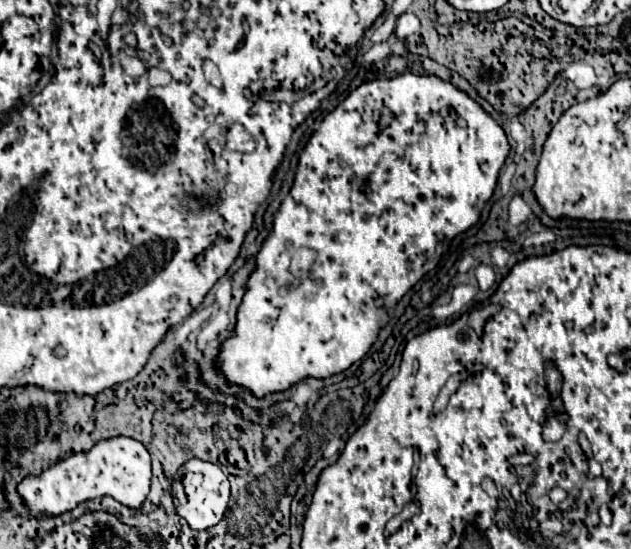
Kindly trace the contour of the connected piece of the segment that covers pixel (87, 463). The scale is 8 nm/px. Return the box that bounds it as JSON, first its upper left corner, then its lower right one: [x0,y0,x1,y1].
[17,437,151,519]

